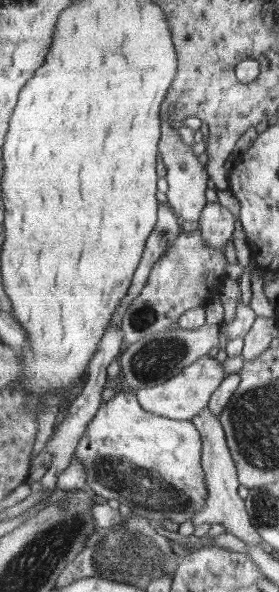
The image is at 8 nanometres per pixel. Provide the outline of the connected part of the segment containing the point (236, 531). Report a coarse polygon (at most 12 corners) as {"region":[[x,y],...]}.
{"region":[[207,407],[202,433],[207,501],[192,520],[222,524],[249,545],[263,539],[239,497],[238,472],[220,418]]}

